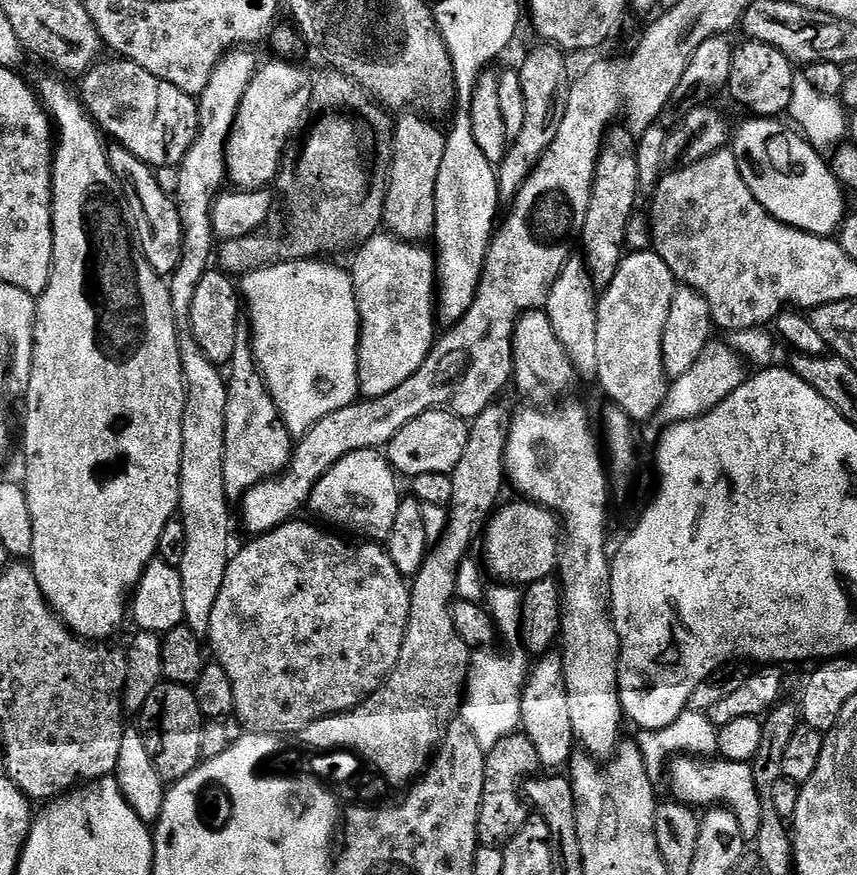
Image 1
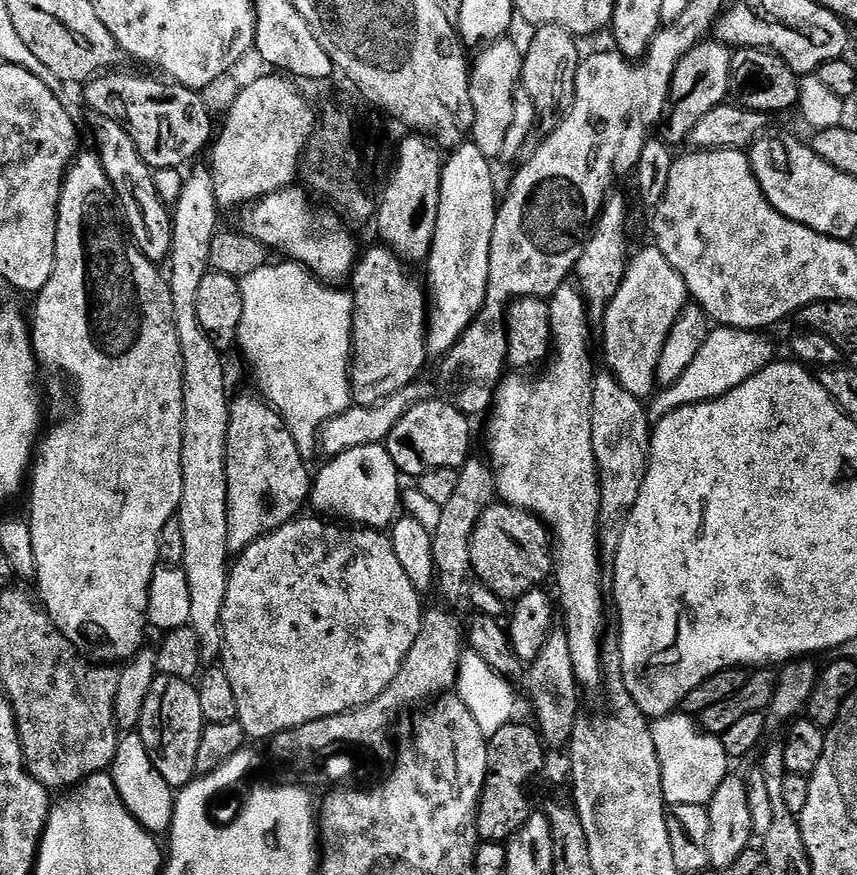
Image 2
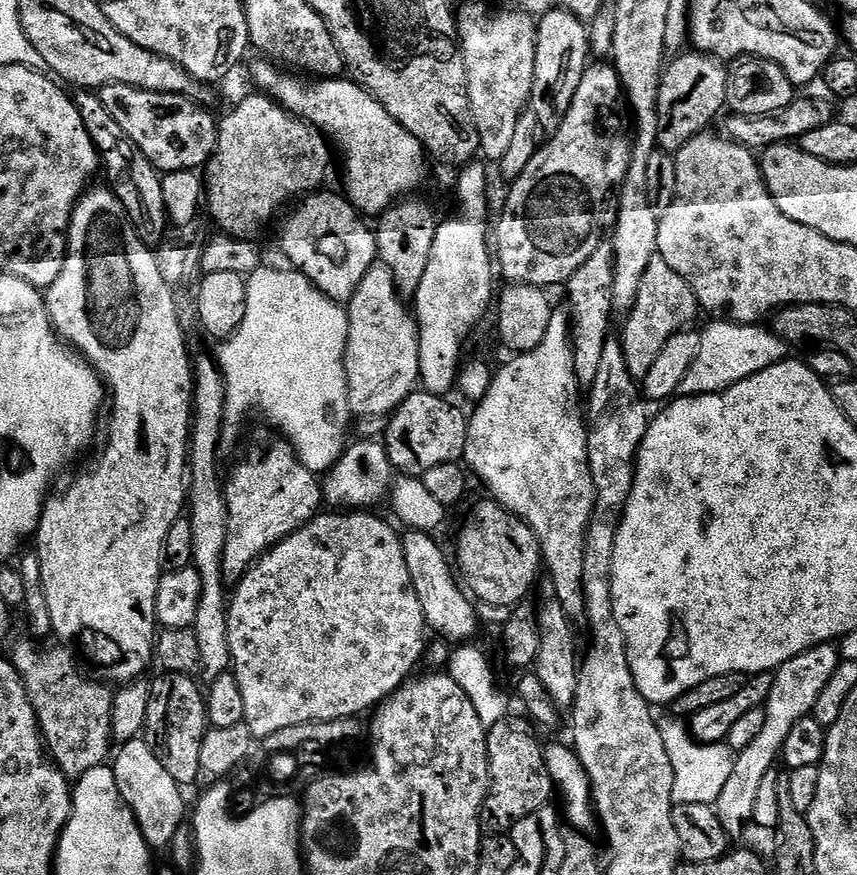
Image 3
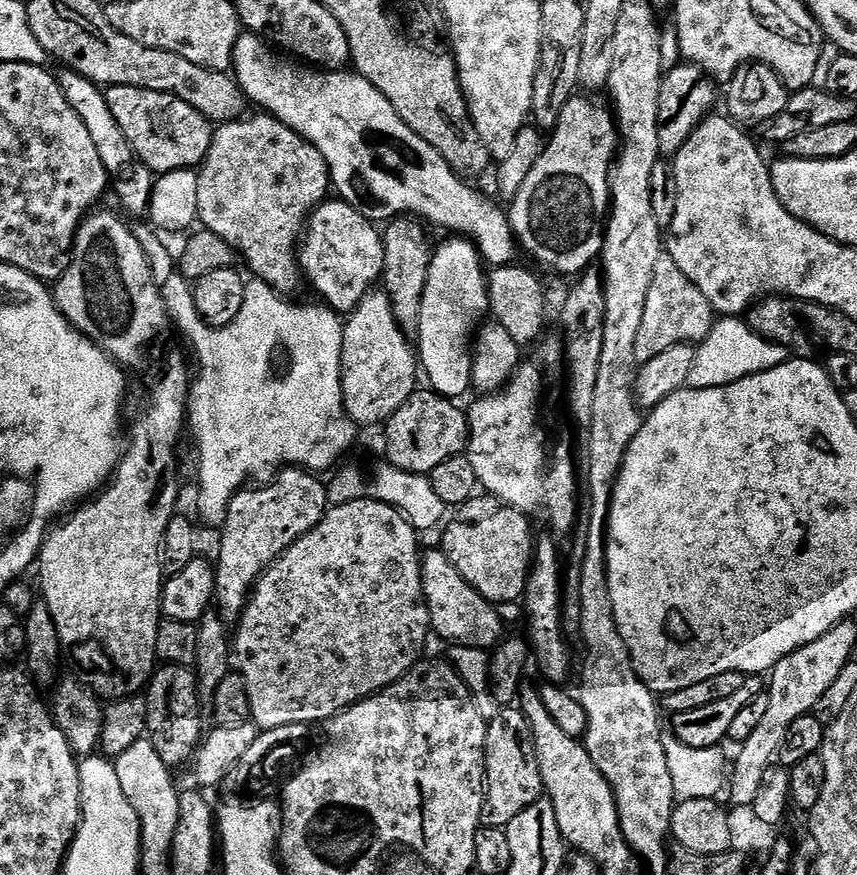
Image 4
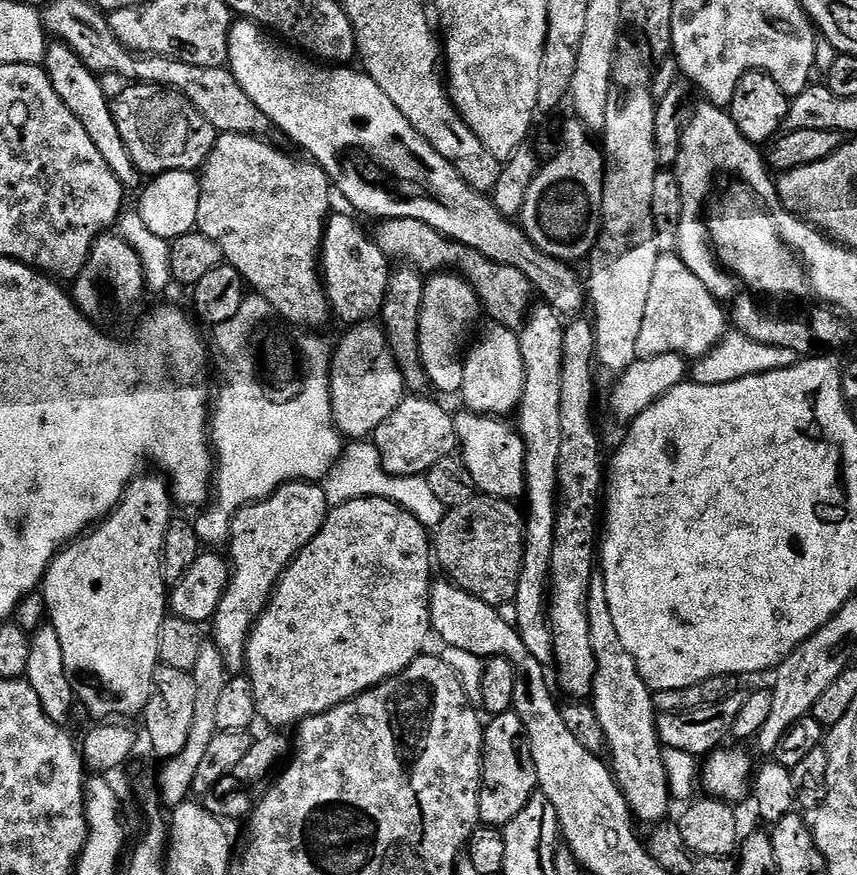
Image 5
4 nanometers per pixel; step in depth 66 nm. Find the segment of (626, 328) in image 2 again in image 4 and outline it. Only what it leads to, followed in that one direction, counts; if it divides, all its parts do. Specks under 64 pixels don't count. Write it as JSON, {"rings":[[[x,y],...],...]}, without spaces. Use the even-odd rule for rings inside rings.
{"rings":[[[661,254],[658,262],[654,266],[654,278],[650,282],[650,294],[646,294],[646,310],[642,313],[642,326],[638,329],[638,340],[634,342],[634,354],[636,355],[637,365],[650,362],[662,350],[670,350],[670,346],[675,344],[691,344],[706,338],[710,334],[714,323],[714,313],[710,302],[674,266],[674,262],[667,256]]]}

